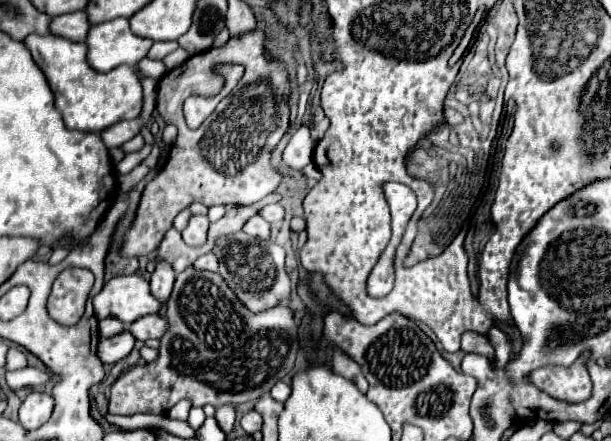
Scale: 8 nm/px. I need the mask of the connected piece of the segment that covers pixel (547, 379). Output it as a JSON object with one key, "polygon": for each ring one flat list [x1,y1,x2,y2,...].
{"polygon":[[585,351,577,363,571,367,543,367,529,373,531,385,549,397,565,403,583,403,591,397,591,379,585,367,585,361,590,357]]}

